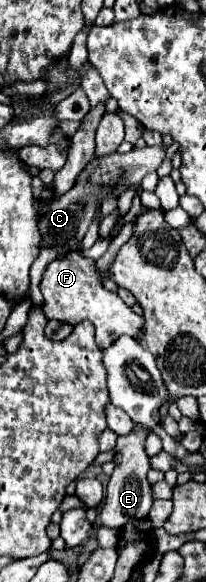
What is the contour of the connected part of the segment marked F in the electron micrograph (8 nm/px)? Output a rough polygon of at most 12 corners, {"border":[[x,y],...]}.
{"border":[[69,252],[41,278],[49,320],[95,326],[99,348],[137,338],[143,318]]}

